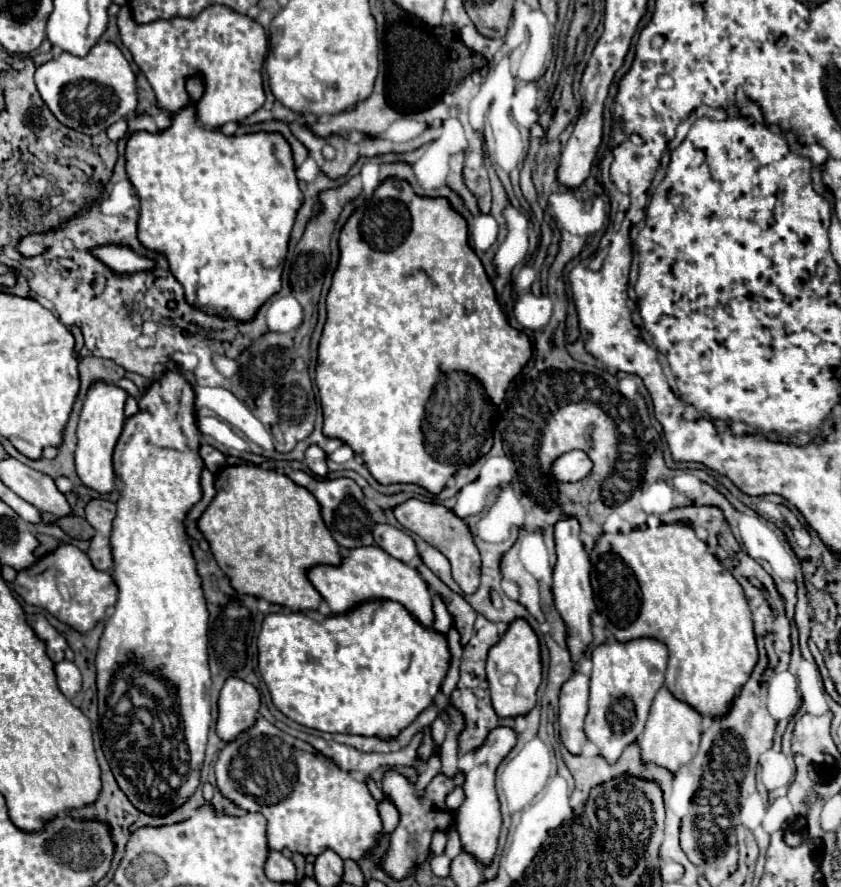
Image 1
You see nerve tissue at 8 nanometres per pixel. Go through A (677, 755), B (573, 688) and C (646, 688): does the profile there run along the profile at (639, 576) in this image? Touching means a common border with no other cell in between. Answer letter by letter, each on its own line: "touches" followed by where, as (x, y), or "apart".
A: touches (684, 701)
B: apart
C: touches (653, 638)

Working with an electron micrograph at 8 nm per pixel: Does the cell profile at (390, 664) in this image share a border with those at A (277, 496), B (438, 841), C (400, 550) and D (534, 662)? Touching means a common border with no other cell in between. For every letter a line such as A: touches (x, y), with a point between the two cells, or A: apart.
A: touches (297, 610)
B: apart
C: apart
D: apart

